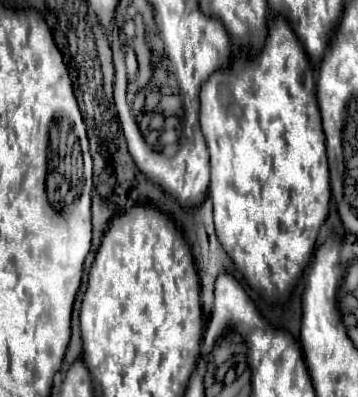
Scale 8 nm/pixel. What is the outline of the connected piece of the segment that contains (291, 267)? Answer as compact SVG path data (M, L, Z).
M282 18L270 20L268 26L270 34L266 38L266 46L262 48L262 54L258 54L258 58L254 58L254 62L246 62L246 58L238 56L234 58L232 66L226 72L216 72L210 76L210 80L202 86L200 92L200 124L202 124L202 132L208 144L208 152L210 152L210 168L212 168L212 176L210 176L210 200L214 204L214 224L216 224L216 236L218 242L222 244L224 252L232 258L234 266L242 272L244 280L248 282L250 288L266 294L266 296L278 296L280 300L288 300L300 274L304 272L304 268L308 266L312 254L314 254L314 242L318 236L320 226L324 224L328 210L330 210L330 178L328 178L328 160L326 160L326 144L324 144L324 132L322 132L322 118L320 118L320 110L318 110L318 102L316 102L316 86L314 86L314 70L310 66L310 60L306 58L306 52L302 50L302 44L298 42L298 38L294 38L294 34L290 34L290 26L286 26L286 22L282 22Z

